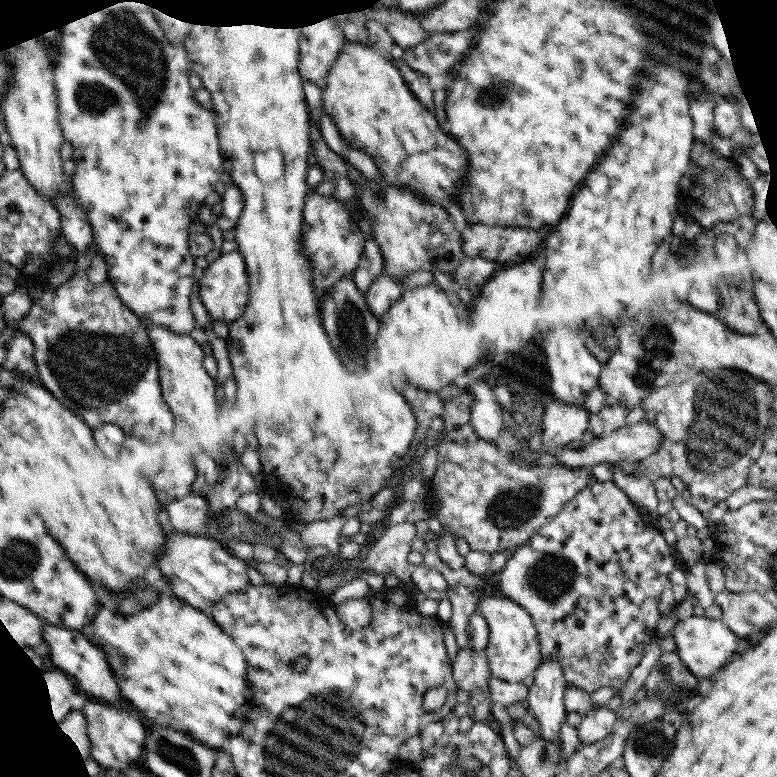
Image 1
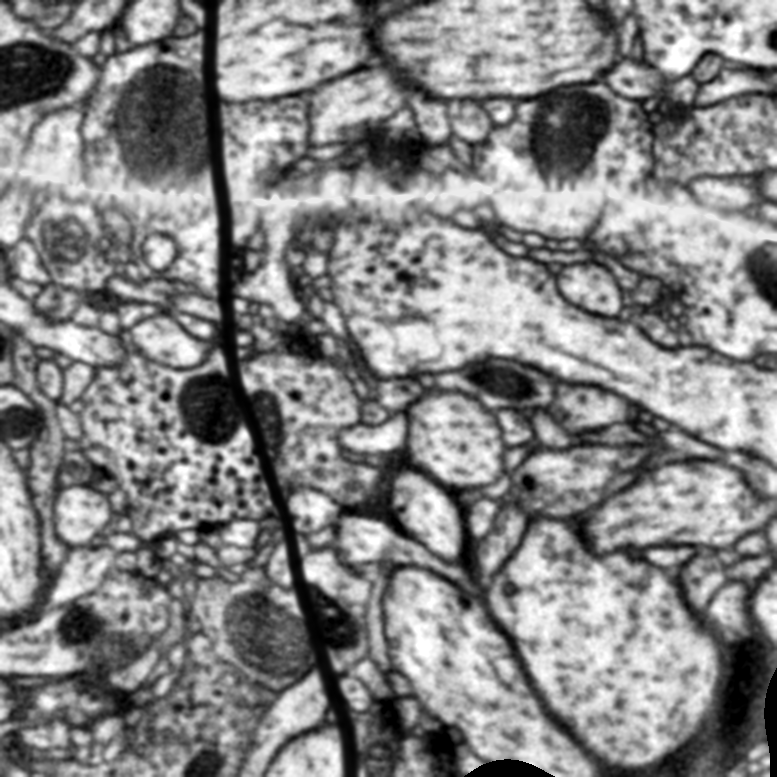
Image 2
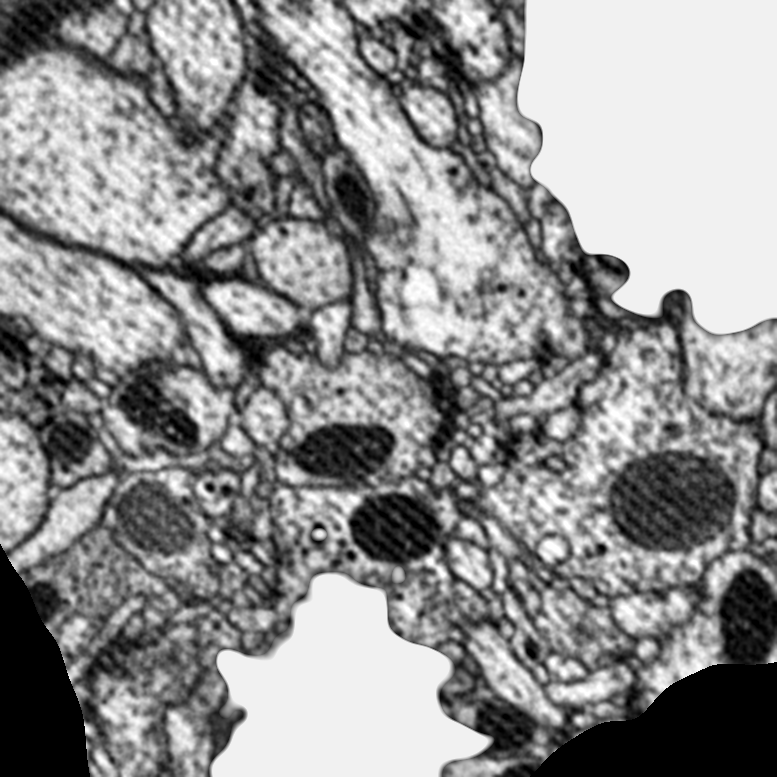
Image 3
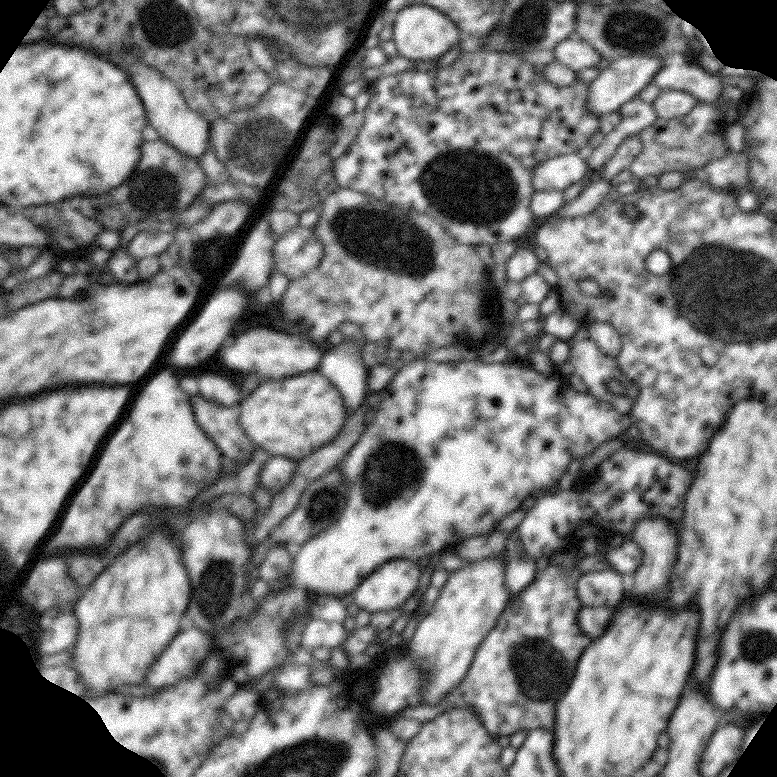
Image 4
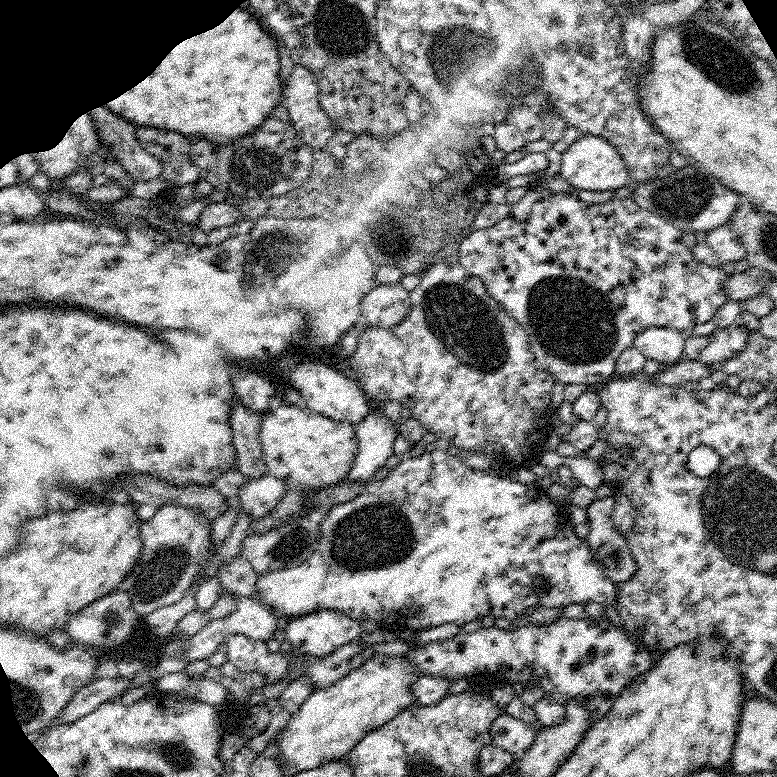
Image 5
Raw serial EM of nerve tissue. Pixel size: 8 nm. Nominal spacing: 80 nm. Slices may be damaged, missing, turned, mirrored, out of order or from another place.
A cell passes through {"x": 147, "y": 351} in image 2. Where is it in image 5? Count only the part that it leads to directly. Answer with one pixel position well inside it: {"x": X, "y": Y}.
{"x": 662, "y": 345}

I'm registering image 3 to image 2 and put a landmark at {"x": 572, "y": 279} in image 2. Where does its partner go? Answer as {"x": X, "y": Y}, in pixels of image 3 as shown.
{"x": 442, "y": 127}

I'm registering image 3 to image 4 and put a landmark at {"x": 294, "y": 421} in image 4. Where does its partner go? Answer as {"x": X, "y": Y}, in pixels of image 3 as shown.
{"x": 303, "y": 252}

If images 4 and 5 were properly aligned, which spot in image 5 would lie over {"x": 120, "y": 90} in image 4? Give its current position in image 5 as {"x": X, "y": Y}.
{"x": 269, "y": 64}

